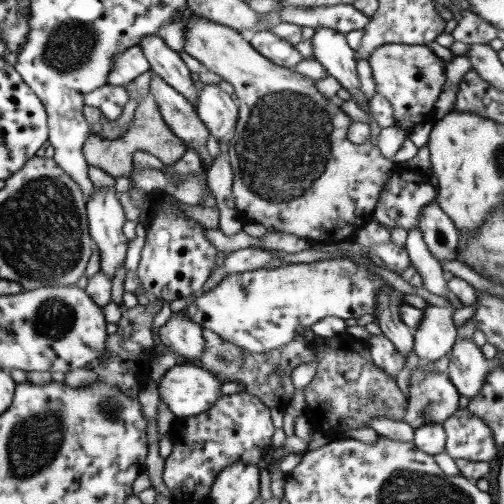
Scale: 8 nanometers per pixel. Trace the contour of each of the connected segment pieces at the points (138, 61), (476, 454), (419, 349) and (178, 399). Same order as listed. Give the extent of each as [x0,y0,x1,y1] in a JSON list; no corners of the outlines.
[[106,46,150,86],[441,408,498,462],[414,305,459,361],[157,362,222,417]]

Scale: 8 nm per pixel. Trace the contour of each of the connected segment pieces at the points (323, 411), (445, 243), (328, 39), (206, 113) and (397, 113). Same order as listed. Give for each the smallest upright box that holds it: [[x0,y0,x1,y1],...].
[[303,338,407,441],[418,202,459,265],[311,26,369,105],[195,84,239,140],[367,44,446,132]]

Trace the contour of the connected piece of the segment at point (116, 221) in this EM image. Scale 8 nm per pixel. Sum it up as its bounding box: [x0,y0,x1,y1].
[87,187,129,279]

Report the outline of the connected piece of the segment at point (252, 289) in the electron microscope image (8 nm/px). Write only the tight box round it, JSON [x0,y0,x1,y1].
[184,258,398,354]

